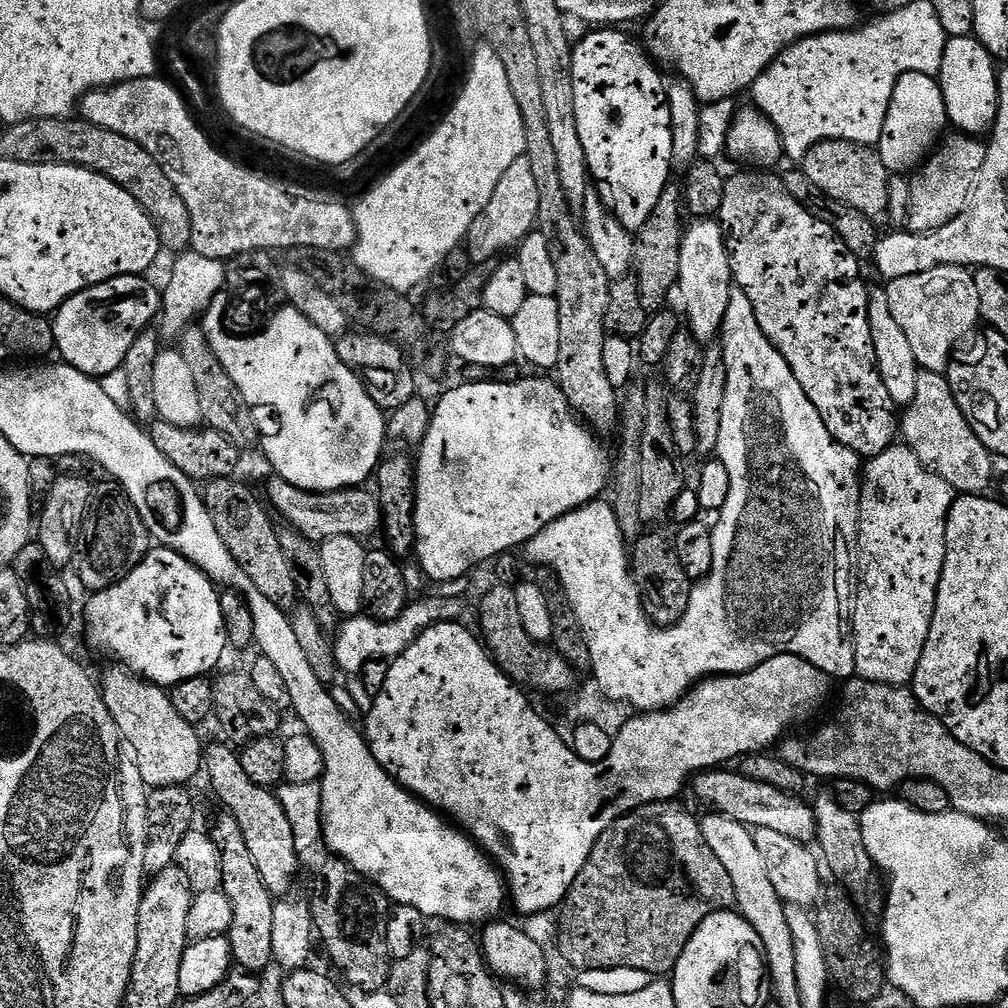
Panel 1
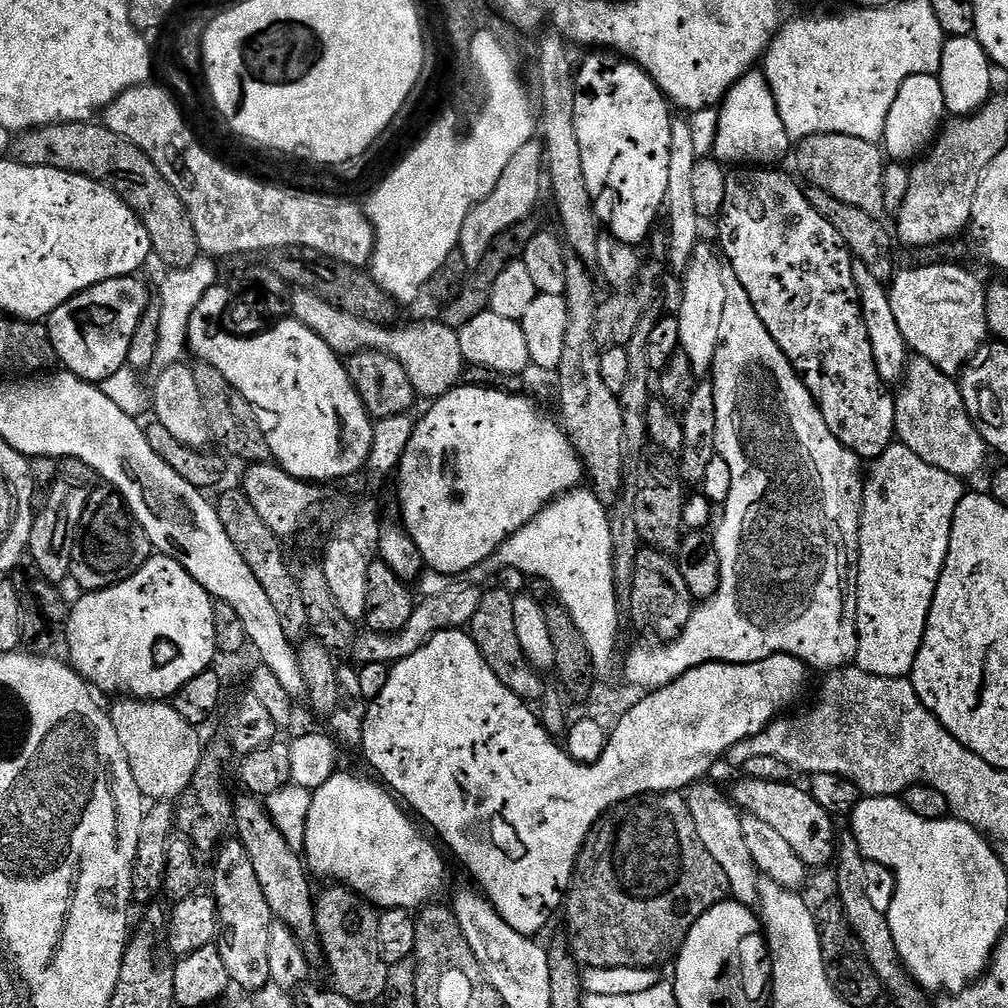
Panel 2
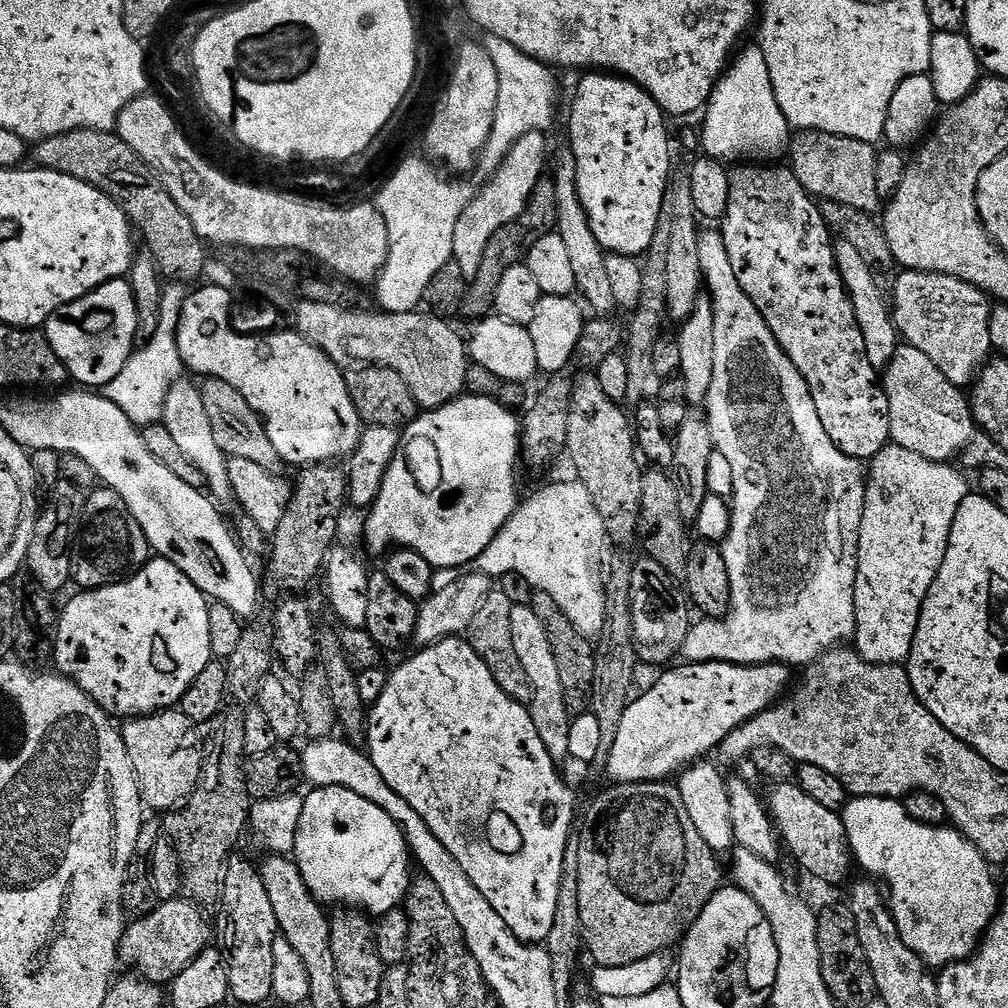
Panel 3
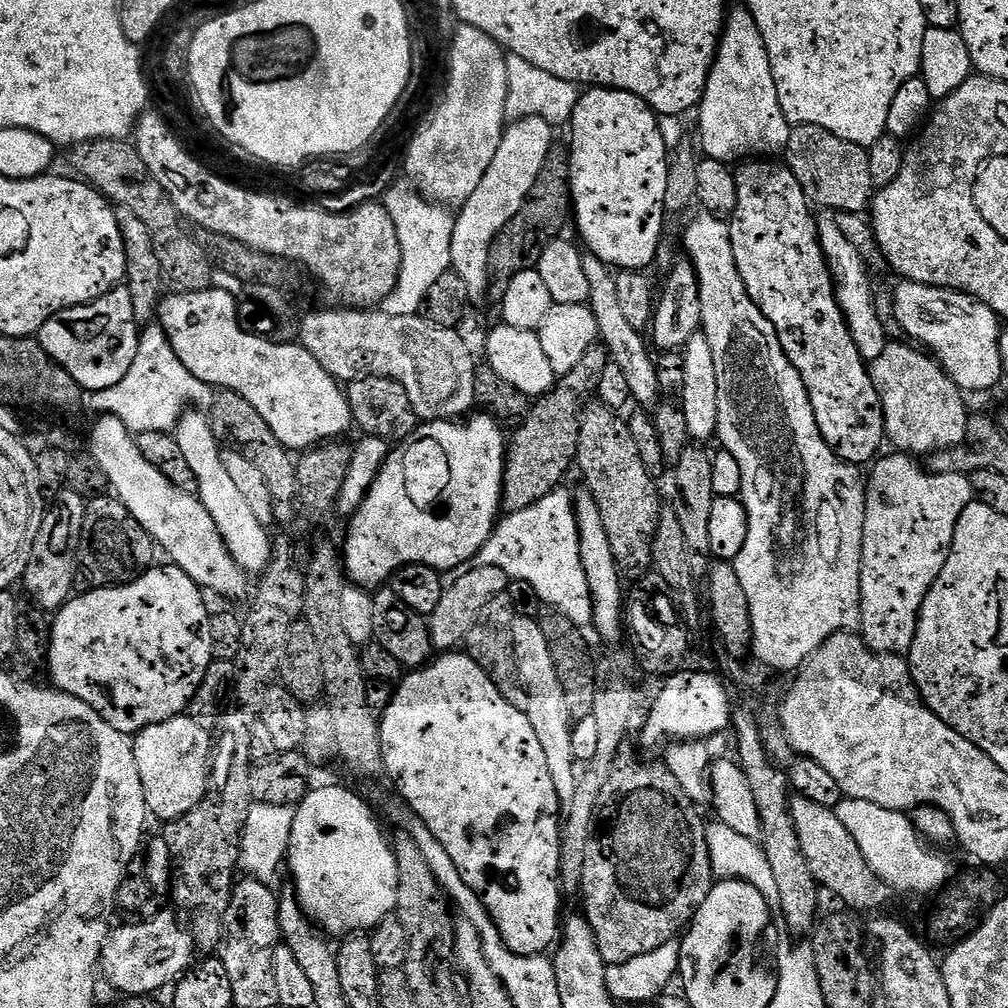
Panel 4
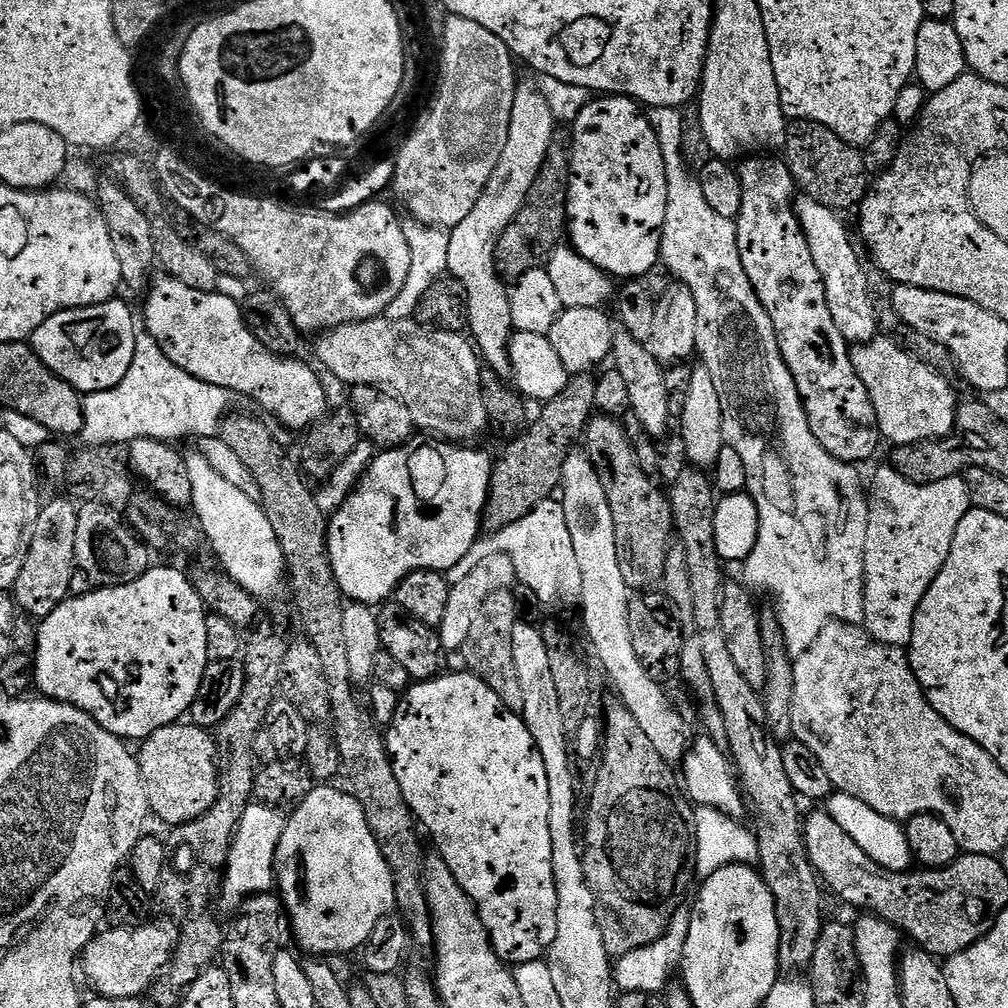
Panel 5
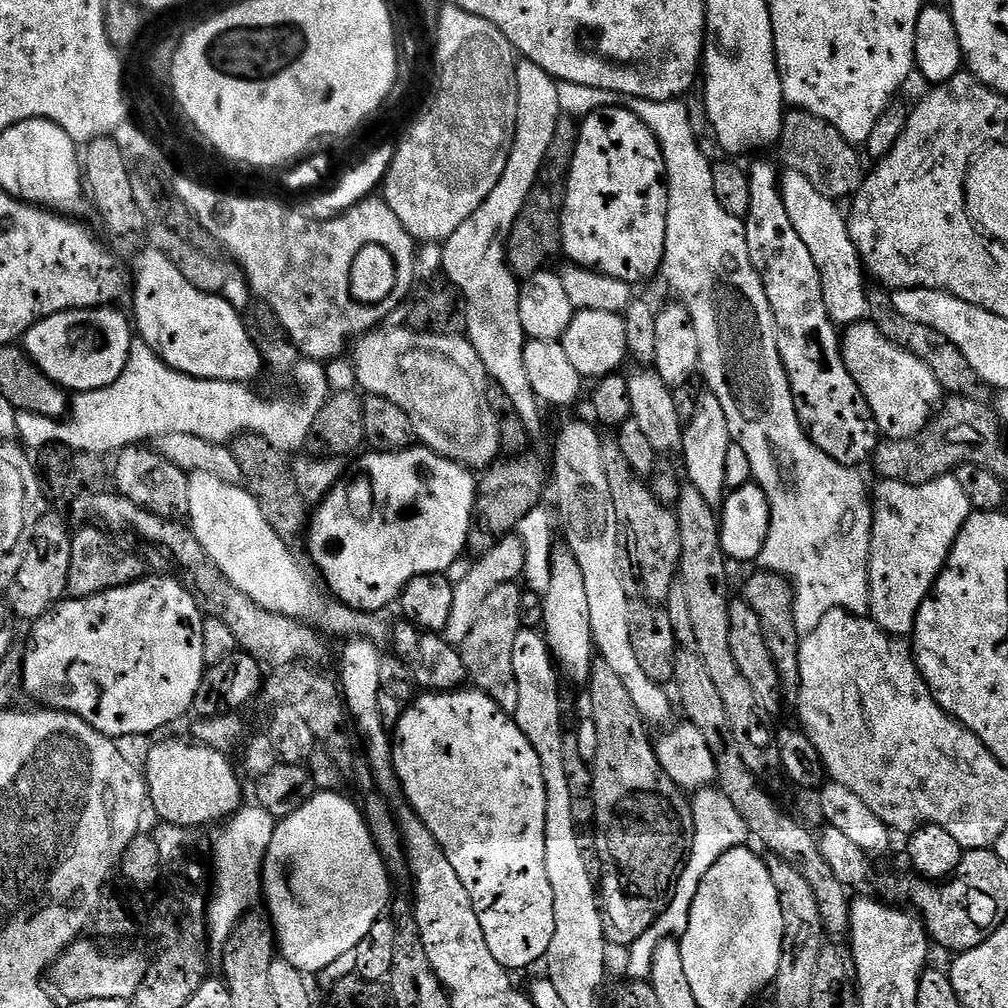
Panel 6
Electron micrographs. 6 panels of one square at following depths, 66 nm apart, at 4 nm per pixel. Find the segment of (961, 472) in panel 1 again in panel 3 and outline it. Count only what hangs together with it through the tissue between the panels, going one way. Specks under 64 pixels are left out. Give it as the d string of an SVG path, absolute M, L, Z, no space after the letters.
M904 344L897 347L894 358L889 362L887 368L882 372L882 383L884 386L884 393L890 402L890 434L892 435L891 443L902 446L906 450L914 450L914 454L922 454L922 458L930 458L931 460L938 460L941 462L952 462L963 453L964 448L972 441L972 437L977 435L978 425L972 415L972 405L969 397L963 391L950 382L950 378L946 378L946 374L942 374L942 370L938 370L938 366L934 366L934 362L930 362L930 358L926 358L926 354L922 354L922 350L918 350L914 346Z

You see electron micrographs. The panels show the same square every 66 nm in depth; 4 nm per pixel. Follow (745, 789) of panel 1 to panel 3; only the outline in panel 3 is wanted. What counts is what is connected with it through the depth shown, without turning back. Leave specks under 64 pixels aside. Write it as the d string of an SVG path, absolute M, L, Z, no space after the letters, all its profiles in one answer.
M780 782L769 796L766 807L772 817L783 845L792 851L792 856L813 876L824 884L840 884L854 869L852 849L848 846L848 835L844 829L843 815L826 810L814 802L795 782Z

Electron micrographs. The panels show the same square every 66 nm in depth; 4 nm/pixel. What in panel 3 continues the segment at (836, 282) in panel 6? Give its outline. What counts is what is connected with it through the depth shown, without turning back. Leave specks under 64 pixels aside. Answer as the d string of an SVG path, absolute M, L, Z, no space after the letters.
M840 238L835 241L835 246L836 265L848 287L848 297L854 306L854 318L858 318L858 330L862 330L862 342L866 342L866 358L870 358L870 366L883 370L894 358L898 347L896 321L892 319L889 297L880 289L871 266L864 261L863 254L856 249L859 247L853 241Z

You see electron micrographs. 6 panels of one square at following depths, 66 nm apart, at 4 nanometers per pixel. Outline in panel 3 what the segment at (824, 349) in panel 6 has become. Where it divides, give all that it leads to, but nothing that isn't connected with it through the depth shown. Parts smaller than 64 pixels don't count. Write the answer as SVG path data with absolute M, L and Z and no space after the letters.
M736 166L729 171L729 206L722 219L722 235L726 242L726 254L730 254L730 266L734 266L734 274L738 274L738 282L742 290L758 306L766 326L774 334L774 338L782 346L782 350L794 362L794 366L802 374L802 378L808 383L810 394L814 398L814 407L818 409L818 418L822 418L822 426L826 426L826 434L830 434L830 442L842 450L850 458L861 462L871 462L872 459L890 443L890 402L884 393L884 386L878 369L870 366L870 358L866 358L866 342L862 342L862 330L858 330L858 318L854 318L854 306L848 297L848 287L844 284L844 279L838 266L836 265L836 246L834 243L834 233L828 227L828 223L822 218L820 205L798 182L798 178L792 173L791 167L776 168L780 166Z

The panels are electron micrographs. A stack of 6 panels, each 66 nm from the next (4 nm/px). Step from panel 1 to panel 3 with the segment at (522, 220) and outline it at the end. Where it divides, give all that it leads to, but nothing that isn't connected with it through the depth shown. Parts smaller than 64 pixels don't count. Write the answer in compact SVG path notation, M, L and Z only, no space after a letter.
M543 131L531 132L518 142L512 144L512 148L506 154L506 158L498 166L494 175L487 177L484 189L477 191L473 195L472 201L462 210L462 218L458 218L458 226L454 226L454 250L452 251L453 261L462 266L462 274L469 278L478 274L478 268L482 266L482 254L486 254L486 245L490 243L490 238L502 230L514 218L526 210L530 194L534 186L545 175L544 163L549 163L548 140Z

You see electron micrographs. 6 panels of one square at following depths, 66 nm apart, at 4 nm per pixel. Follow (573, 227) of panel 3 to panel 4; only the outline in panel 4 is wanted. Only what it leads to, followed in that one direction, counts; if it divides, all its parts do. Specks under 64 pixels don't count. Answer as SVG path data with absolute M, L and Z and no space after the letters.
M591 254L585 255L583 257L584 261L584 269L586 270L586 282L590 282L590 294L588 295L588 304L590 305L592 309L592 313L594 314L594 318L598 322L598 328L600 330L600 340L603 342L604 346L608 349L610 353L610 360L611 363L617 364L617 366L622 370L622 374L626 374L626 382L630 382L630 394L632 395L633 401L641 409L644 410L652 410L655 409L656 405L661 403L662 400L662 393L660 391L660 387L658 386L658 374L656 373L656 362L653 356L653 353L648 353L648 350L650 351L649 345L646 343L644 345L644 340L642 337L641 329L635 328L634 326L630 326L630 322L626 319L623 310L620 308L620 299L618 299L618 286L616 285L616 277L614 275L613 269L609 268L607 264L604 264L597 256L593 256Z

